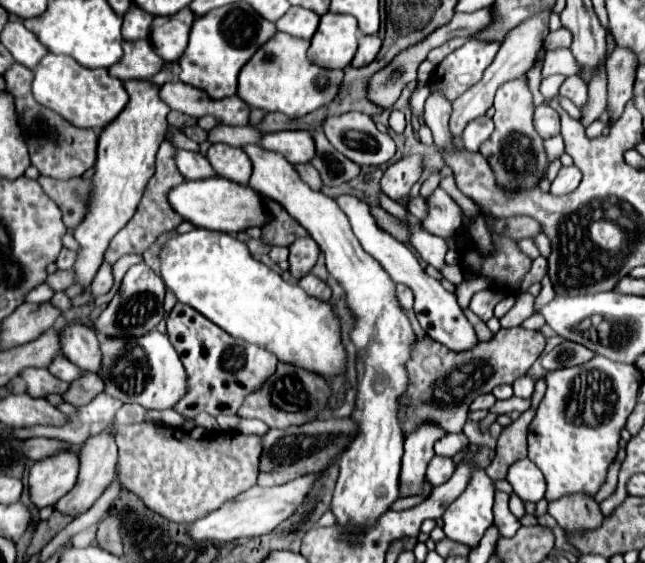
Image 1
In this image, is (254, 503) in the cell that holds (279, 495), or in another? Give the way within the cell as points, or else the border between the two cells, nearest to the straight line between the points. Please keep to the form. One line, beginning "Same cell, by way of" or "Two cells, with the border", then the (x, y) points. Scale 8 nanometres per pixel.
Same cell, by way of (266, 504)

